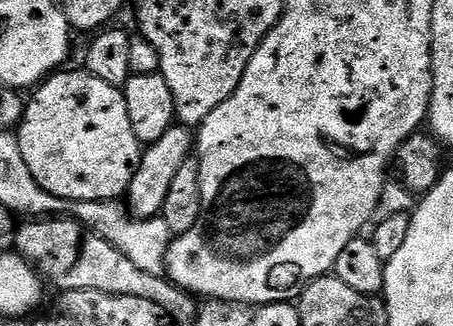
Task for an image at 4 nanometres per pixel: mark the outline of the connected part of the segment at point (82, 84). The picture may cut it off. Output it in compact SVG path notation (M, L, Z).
M59 71L46 78L33 90L34 98L25 102L22 124L16 130L20 155L32 171L32 179L52 195L65 201L117 201L125 198L134 173L142 161L144 146L136 139L132 123L128 120L128 103L119 86L104 83L91 73Z

